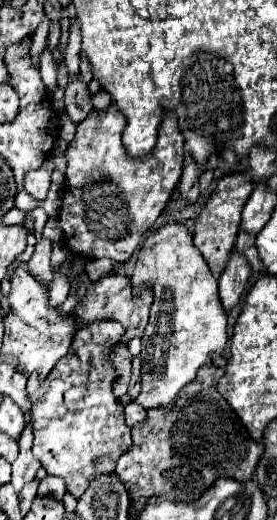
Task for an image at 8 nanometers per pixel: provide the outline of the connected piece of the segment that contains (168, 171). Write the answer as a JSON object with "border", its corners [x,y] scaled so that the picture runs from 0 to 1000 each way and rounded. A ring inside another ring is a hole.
{"border":[[[401,198],[278,240],[271,267],[235,290],[242,367],[213,406],[213,433],[235,448],[235,471],[300,494],[394,494],[451,506],[523,448],[560,433],[653,340],[668,267],[632,217],[596,217],[574,240],[567,279],[523,302],[466,302],[451,294],[437,271],[451,240],[451,221]]]}

